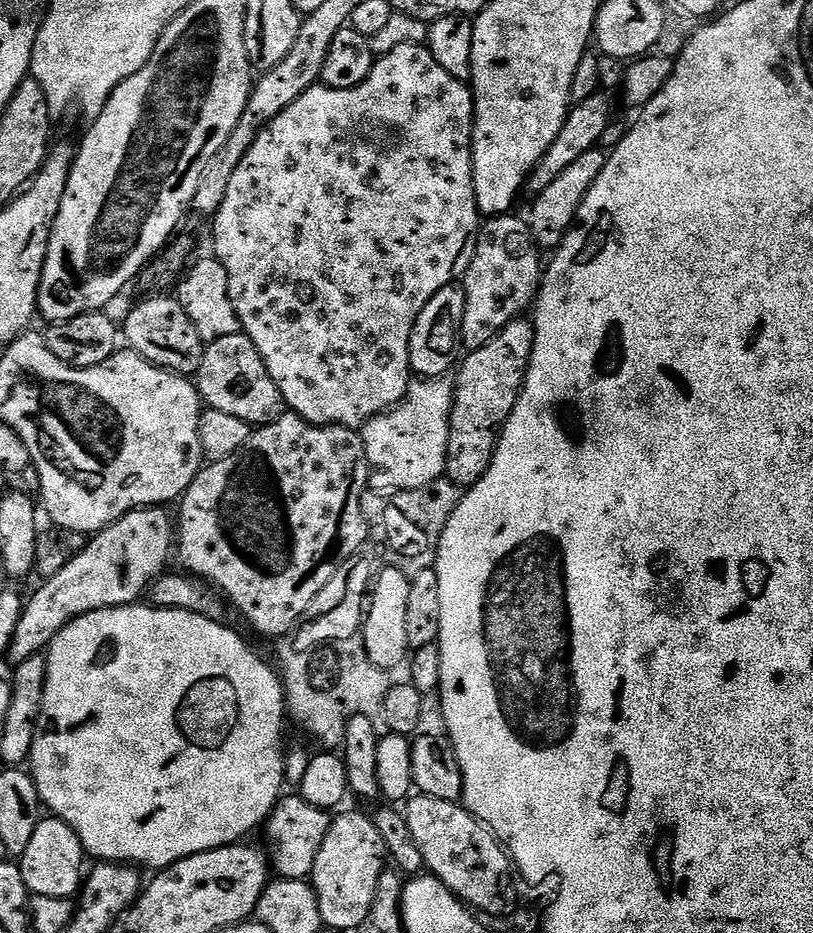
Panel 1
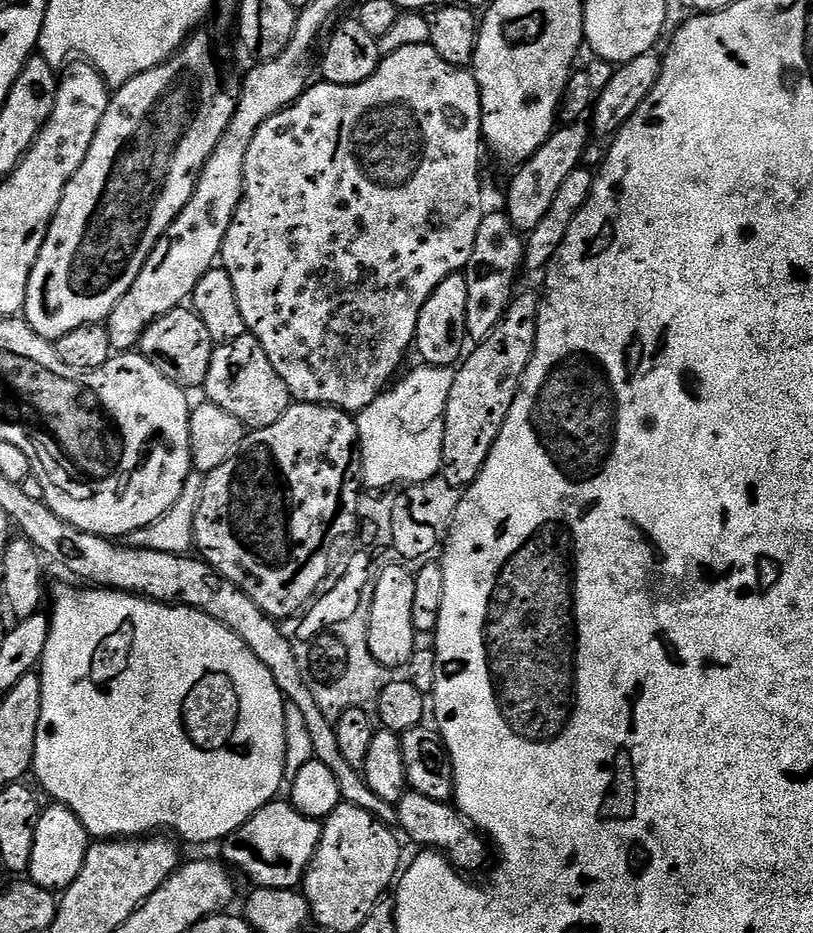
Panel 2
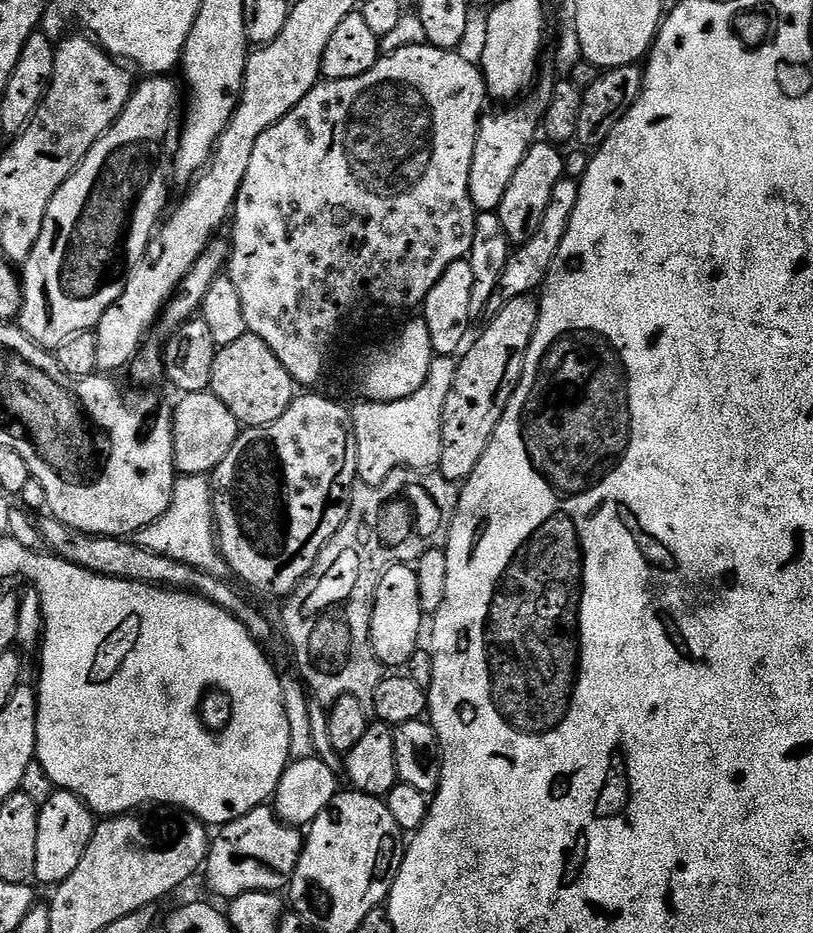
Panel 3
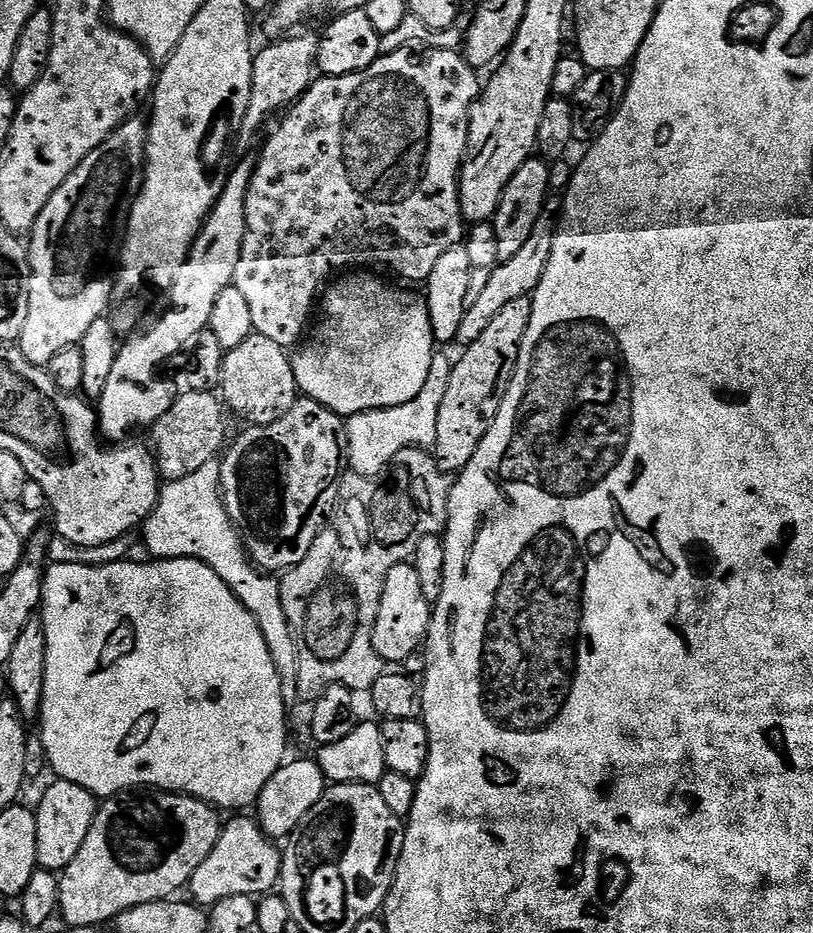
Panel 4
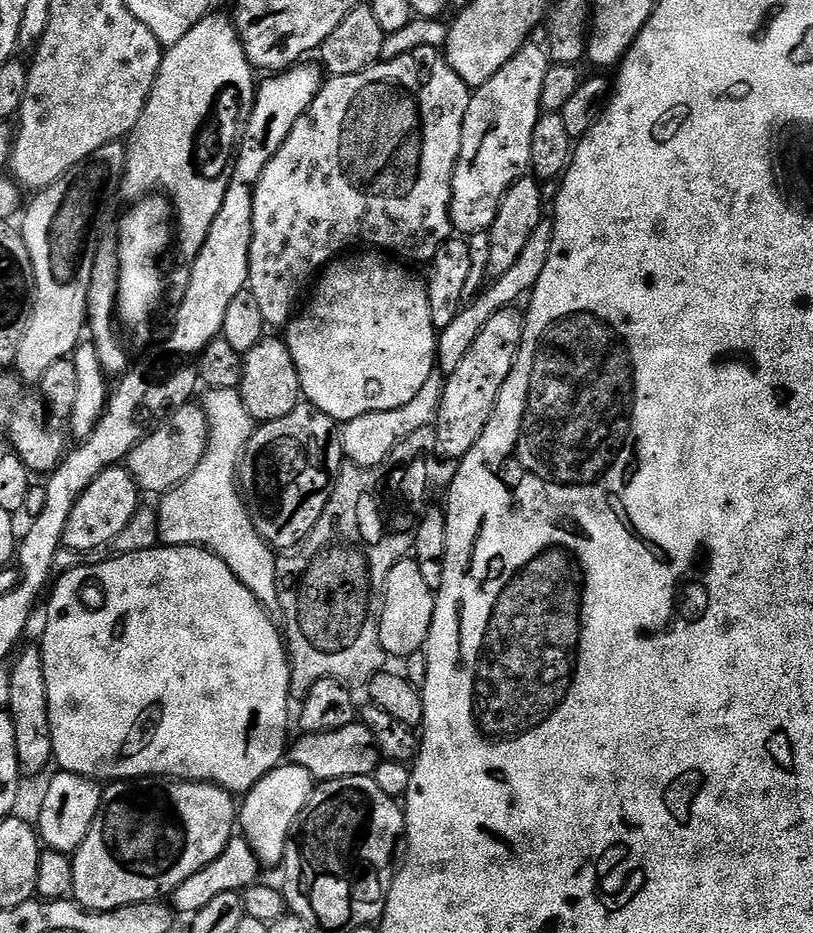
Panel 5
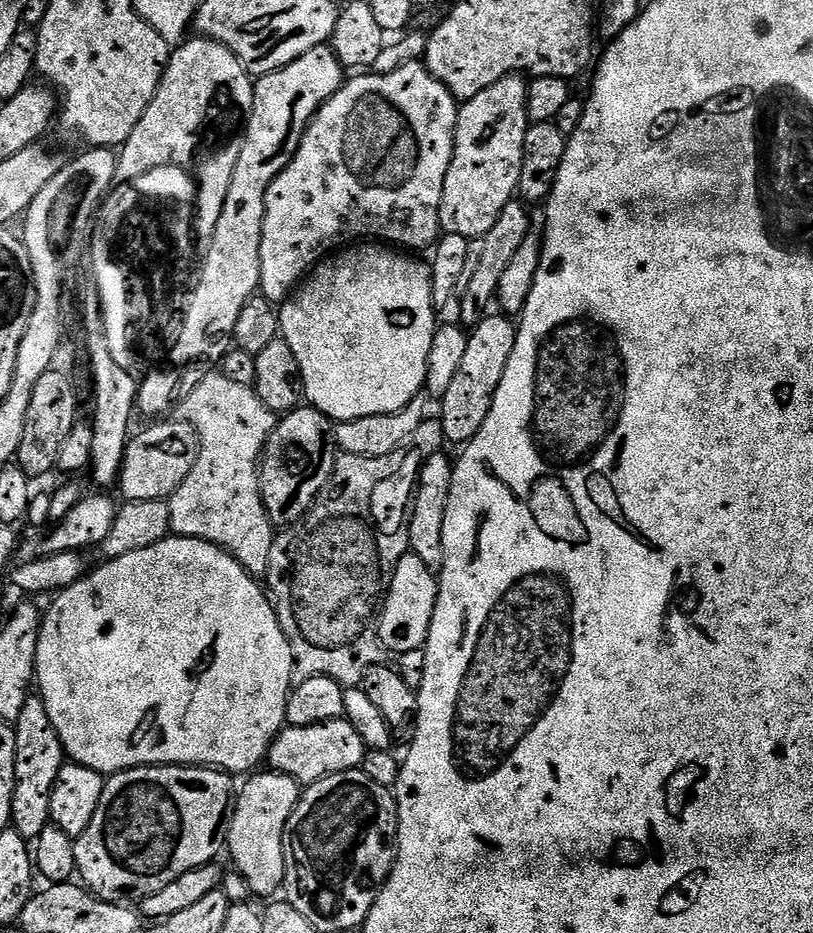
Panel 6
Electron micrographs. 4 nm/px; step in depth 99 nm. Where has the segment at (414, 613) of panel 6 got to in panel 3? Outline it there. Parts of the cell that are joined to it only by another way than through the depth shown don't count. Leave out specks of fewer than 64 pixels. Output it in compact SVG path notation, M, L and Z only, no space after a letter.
M412 564L390 566L390 570L382 574L382 582L378 582L370 622L372 649L385 669L400 670L410 662L410 654L421 647L420 627L424 620L426 624L426 614L420 605L415 567Z

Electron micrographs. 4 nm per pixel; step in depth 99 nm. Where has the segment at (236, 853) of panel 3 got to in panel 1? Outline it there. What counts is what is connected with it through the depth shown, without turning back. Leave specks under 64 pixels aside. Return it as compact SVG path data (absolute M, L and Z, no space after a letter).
M299 794L285 795L279 800L266 821L275 875L286 880L308 880L314 870L318 850L322 850L322 842L326 842L332 821L333 817L325 809L310 806L310 802L306 802Z

